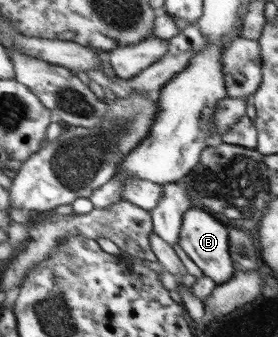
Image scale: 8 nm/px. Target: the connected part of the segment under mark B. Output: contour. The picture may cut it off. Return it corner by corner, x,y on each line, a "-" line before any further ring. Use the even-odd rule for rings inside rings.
192,208
185,212
179,244
203,275
212,278
217,286
230,282
236,276
237,270
231,257
229,230
214,216
204,212
204,208

